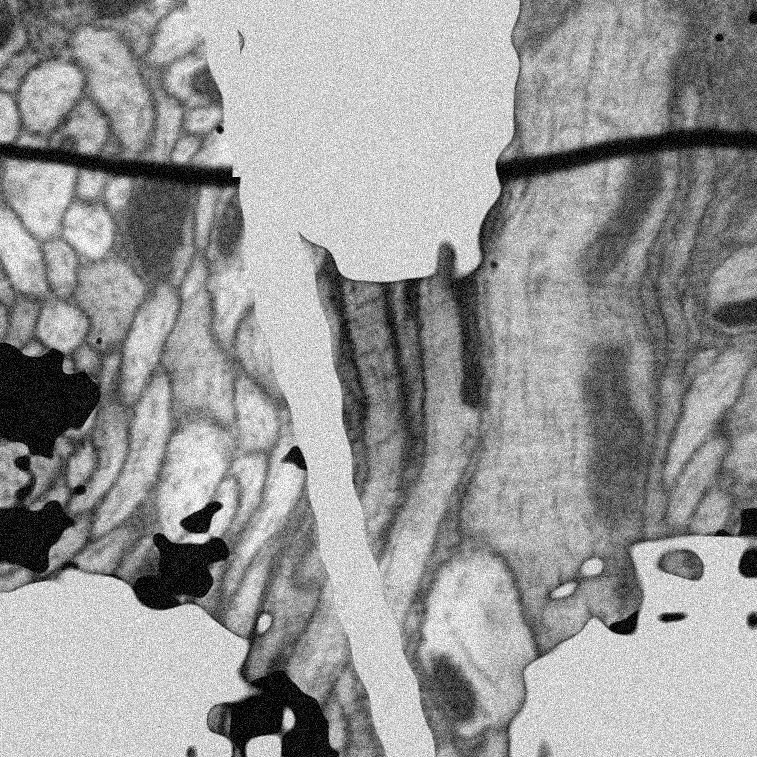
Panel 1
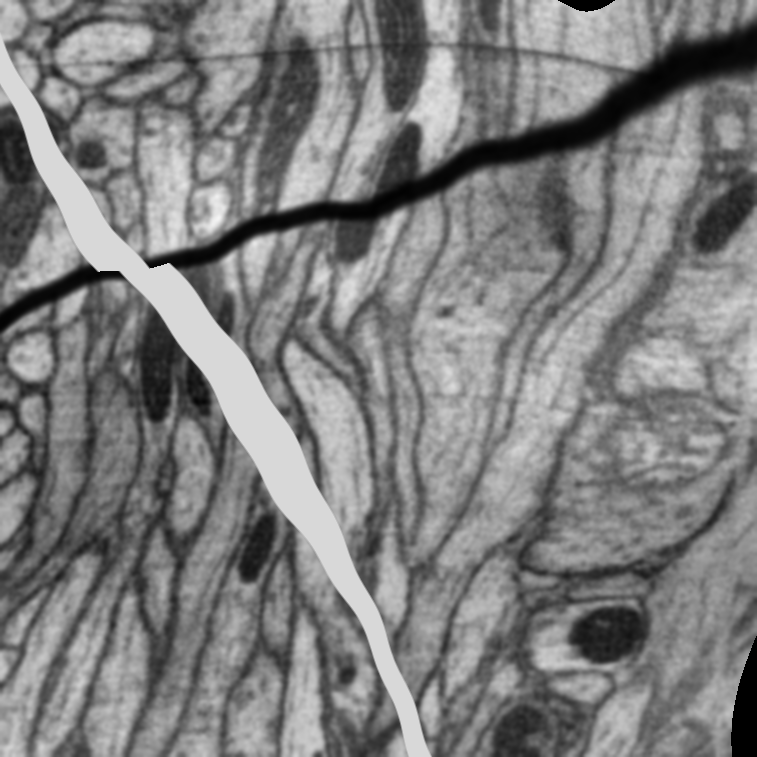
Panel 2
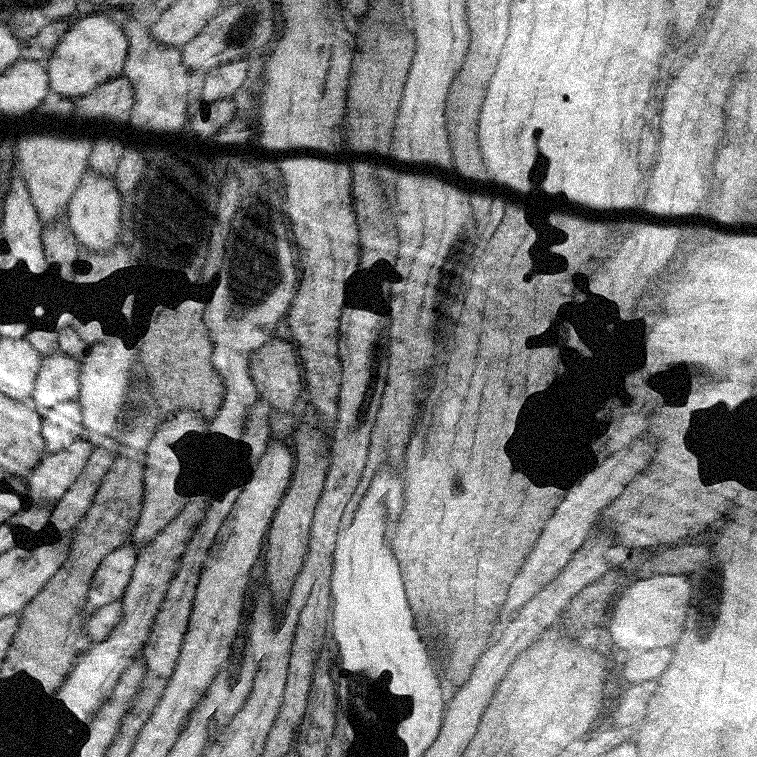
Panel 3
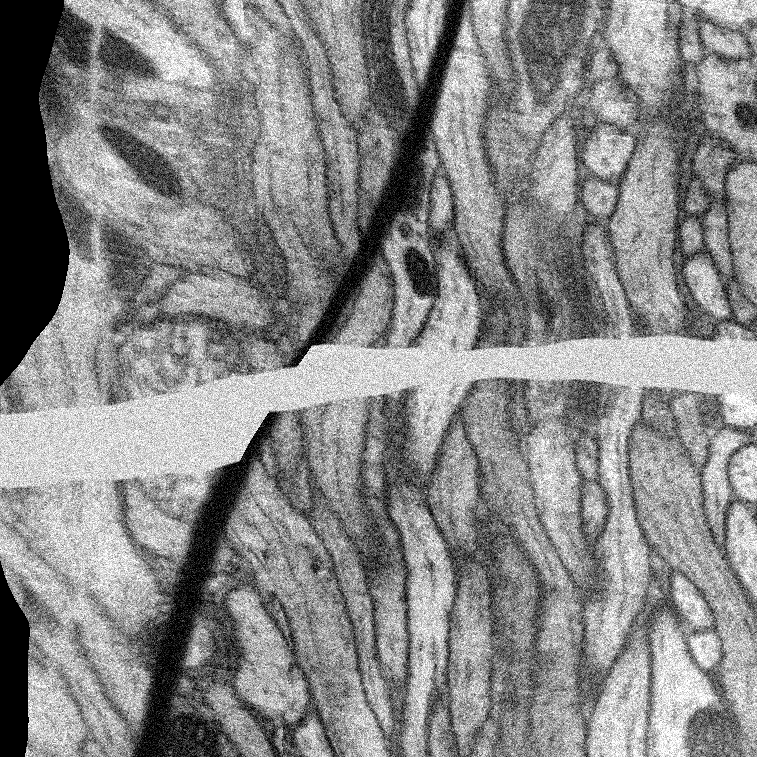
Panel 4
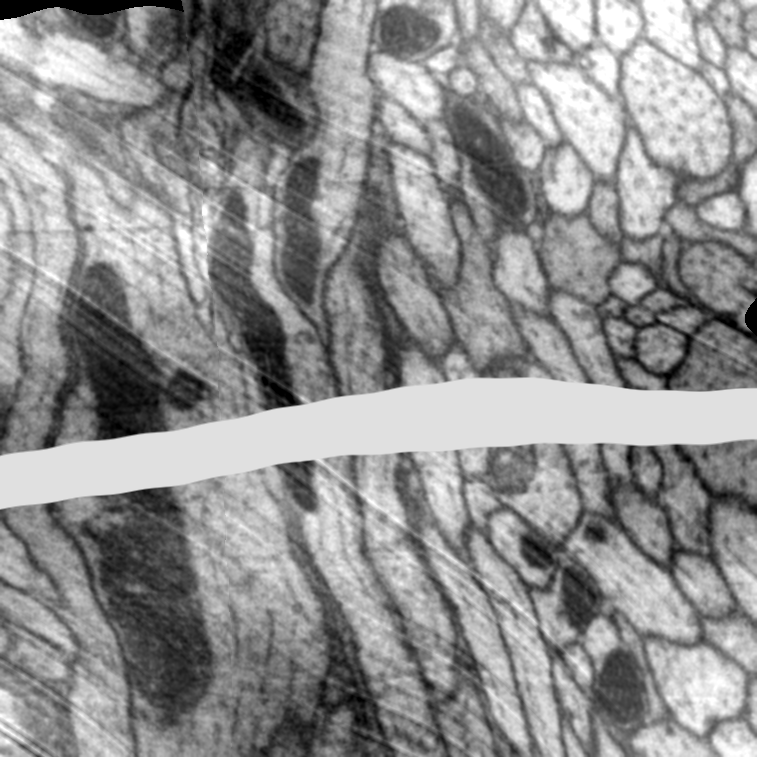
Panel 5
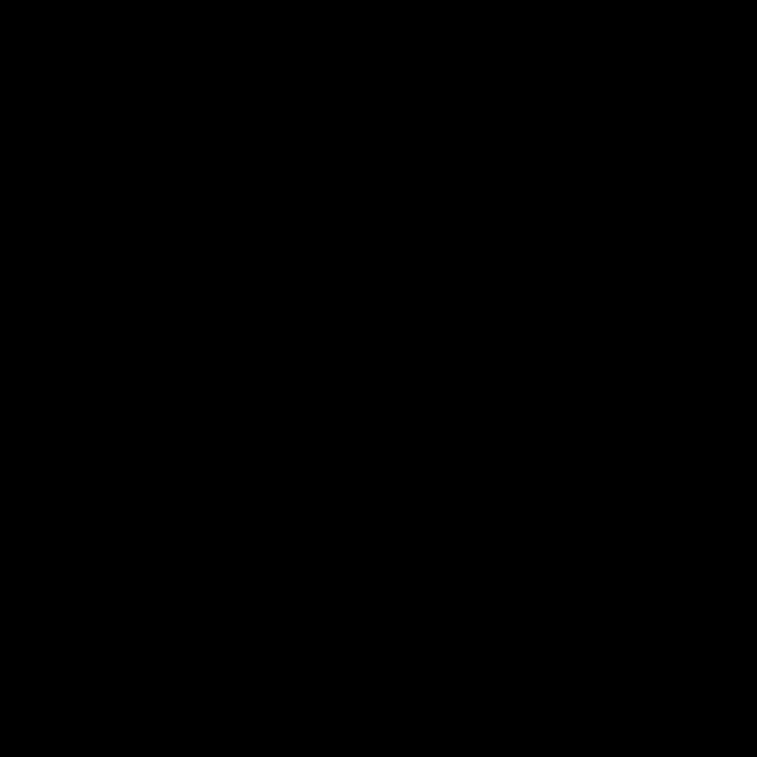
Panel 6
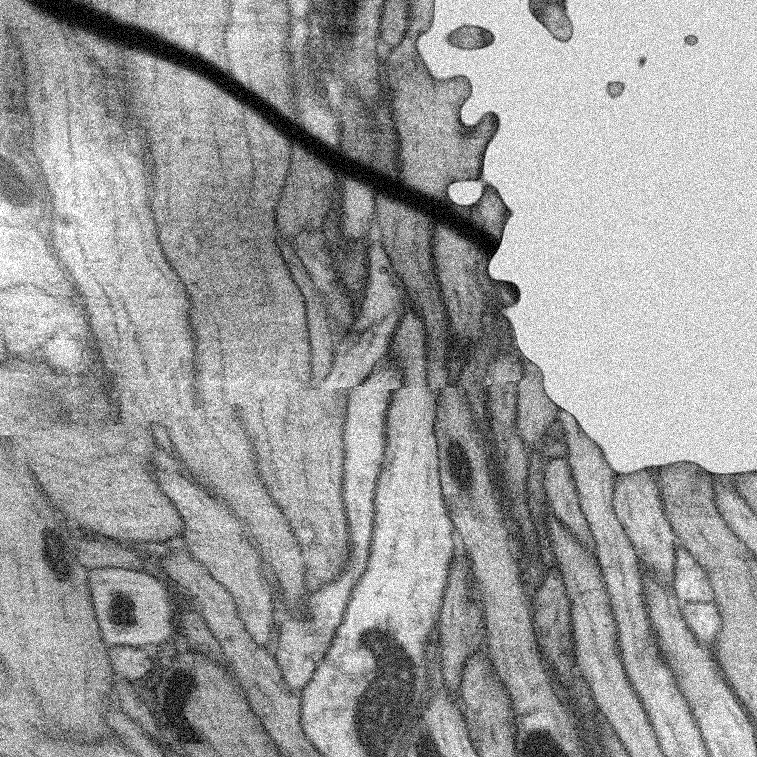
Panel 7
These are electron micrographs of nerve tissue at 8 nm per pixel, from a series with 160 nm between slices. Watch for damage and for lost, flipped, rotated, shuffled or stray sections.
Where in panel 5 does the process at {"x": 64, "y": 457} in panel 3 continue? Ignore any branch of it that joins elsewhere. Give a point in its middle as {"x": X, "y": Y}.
{"x": 584, "y": 323}

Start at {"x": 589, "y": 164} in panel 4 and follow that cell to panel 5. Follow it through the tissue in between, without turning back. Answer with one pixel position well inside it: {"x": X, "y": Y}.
{"x": 407, "y": 81}

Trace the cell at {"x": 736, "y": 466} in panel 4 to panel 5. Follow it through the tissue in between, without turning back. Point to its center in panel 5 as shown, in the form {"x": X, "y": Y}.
{"x": 648, "y": 472}

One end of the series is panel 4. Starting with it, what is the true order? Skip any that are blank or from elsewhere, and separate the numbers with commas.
4, 2, 7, 3, 1, 5

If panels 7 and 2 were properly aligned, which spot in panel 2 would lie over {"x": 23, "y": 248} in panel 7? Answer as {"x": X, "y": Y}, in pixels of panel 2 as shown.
{"x": 716, "y": 288}

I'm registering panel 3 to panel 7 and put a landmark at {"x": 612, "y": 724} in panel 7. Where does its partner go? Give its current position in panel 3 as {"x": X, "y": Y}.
{"x": 185, "y": 718}

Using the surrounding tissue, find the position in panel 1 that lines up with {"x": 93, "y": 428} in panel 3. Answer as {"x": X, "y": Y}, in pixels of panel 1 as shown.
{"x": 110, "y": 466}

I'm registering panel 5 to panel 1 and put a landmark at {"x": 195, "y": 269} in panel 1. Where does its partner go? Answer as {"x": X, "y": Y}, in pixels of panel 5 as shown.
{"x": 479, "y": 262}

